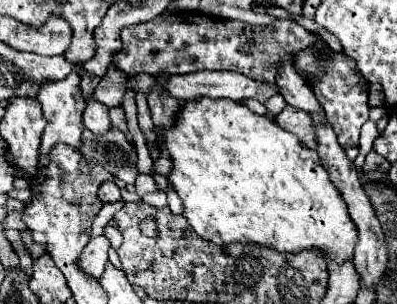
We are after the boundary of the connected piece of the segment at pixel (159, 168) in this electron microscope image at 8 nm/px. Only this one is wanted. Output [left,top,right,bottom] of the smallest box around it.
[150,155,172,177]

